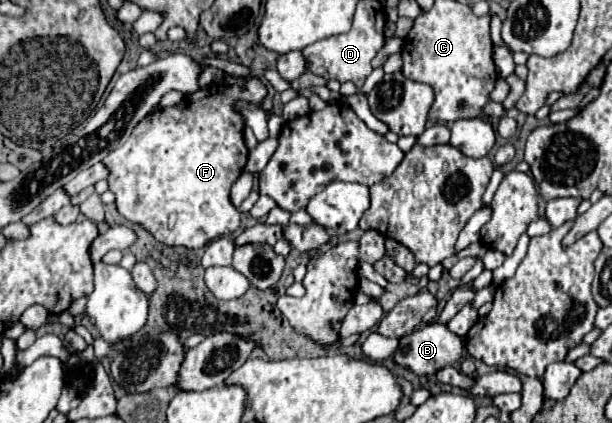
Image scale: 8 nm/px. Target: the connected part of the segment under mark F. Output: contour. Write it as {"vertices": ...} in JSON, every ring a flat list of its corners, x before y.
{"vertices":[[249,76,243,84,213,84,209,88,199,88,197,92,185,96,177,106,155,110,145,116,133,128,129,140,103,160,109,170,109,190,117,196,117,210,129,222,141,224,167,246,185,246,199,250,213,238,229,236,235,232,239,228,241,212,231,204,229,190,241,176,249,154,243,136,245,116,235,106,237,102,245,100,261,108,265,96,265,84,257,76]]}

